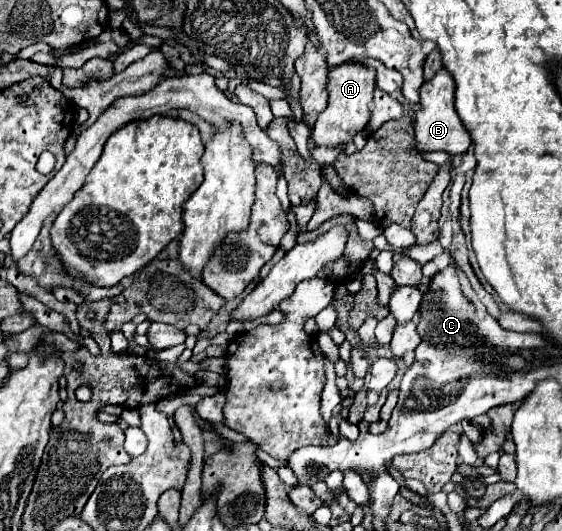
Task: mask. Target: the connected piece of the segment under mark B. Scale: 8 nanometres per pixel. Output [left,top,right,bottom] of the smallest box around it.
[413,69,471,155]

